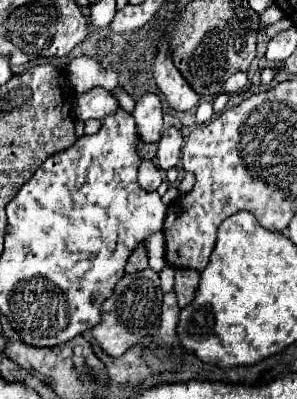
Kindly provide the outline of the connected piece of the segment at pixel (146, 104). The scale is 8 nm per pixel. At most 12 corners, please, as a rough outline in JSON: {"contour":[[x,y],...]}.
{"contour":[[156,93],[136,99],[132,111],[144,143],[162,135],[162,99]]}

